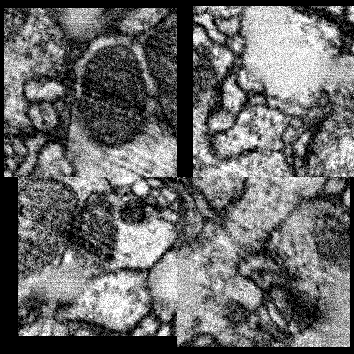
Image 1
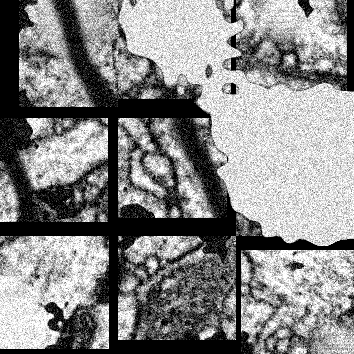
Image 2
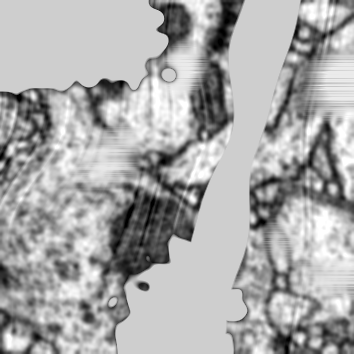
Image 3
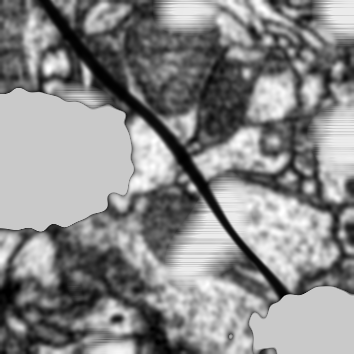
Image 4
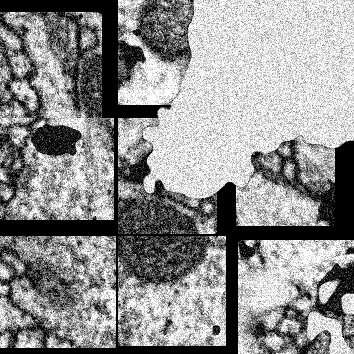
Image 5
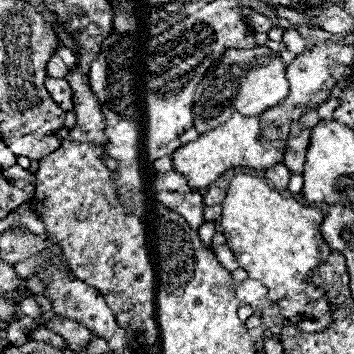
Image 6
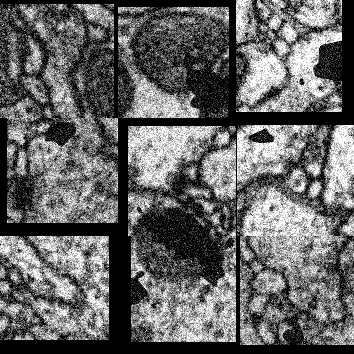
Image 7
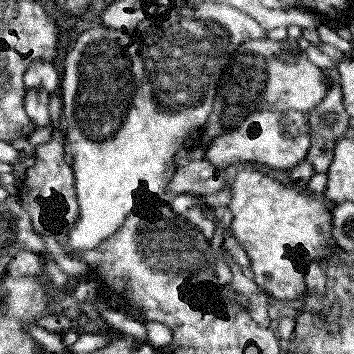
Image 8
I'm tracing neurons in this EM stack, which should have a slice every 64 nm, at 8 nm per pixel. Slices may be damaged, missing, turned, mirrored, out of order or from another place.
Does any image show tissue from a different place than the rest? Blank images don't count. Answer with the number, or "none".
none

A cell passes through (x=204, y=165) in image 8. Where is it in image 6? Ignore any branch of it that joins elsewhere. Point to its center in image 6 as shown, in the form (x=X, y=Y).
(x=171, y=181)

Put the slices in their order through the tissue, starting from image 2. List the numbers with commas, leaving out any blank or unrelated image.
2, 3, 5, 7, 6, 4, 8, 1

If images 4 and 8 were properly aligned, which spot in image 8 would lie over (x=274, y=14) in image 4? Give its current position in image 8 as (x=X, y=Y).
(x=284, y=7)

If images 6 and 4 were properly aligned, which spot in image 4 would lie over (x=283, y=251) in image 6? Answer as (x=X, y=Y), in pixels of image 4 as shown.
(x=297, y=254)

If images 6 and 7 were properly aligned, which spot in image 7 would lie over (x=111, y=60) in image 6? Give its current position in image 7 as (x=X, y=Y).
(x=84, y=65)

